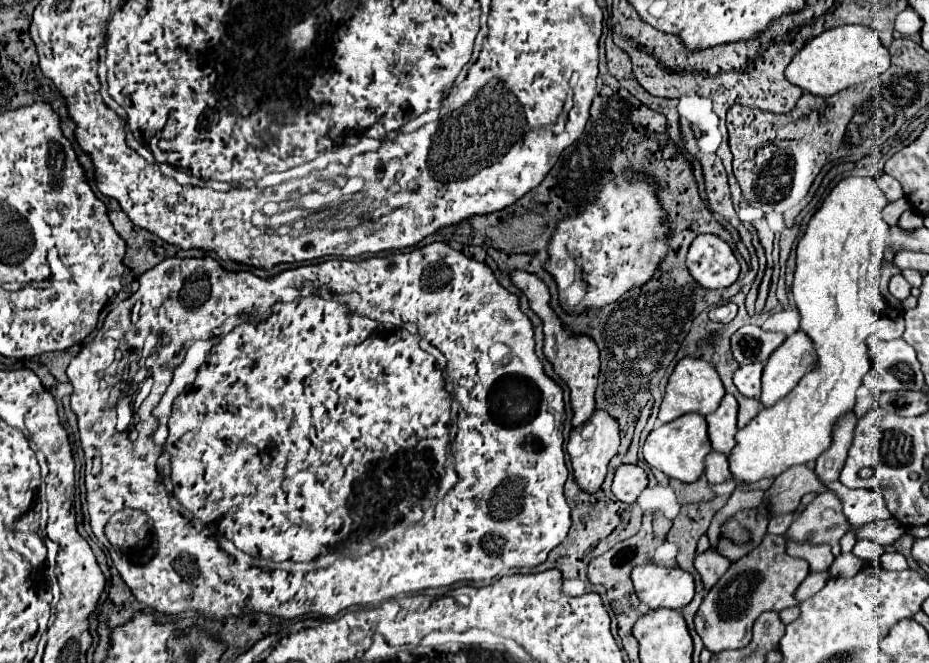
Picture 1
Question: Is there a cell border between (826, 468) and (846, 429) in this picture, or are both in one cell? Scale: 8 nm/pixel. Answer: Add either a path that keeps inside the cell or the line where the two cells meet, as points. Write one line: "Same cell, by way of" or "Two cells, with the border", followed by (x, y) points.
Same cell, by way of (836, 449)

